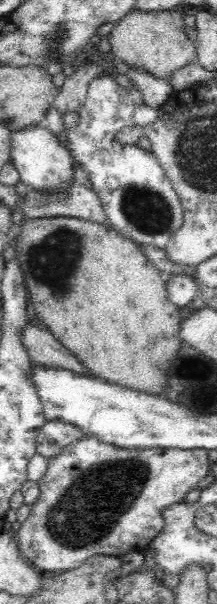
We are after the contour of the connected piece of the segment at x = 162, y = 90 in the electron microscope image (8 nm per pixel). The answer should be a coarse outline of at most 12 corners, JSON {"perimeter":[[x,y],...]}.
{"perimeter":[[113,59],[120,75],[136,82],[150,108],[159,109],[174,91],[167,80],[130,71]]}

